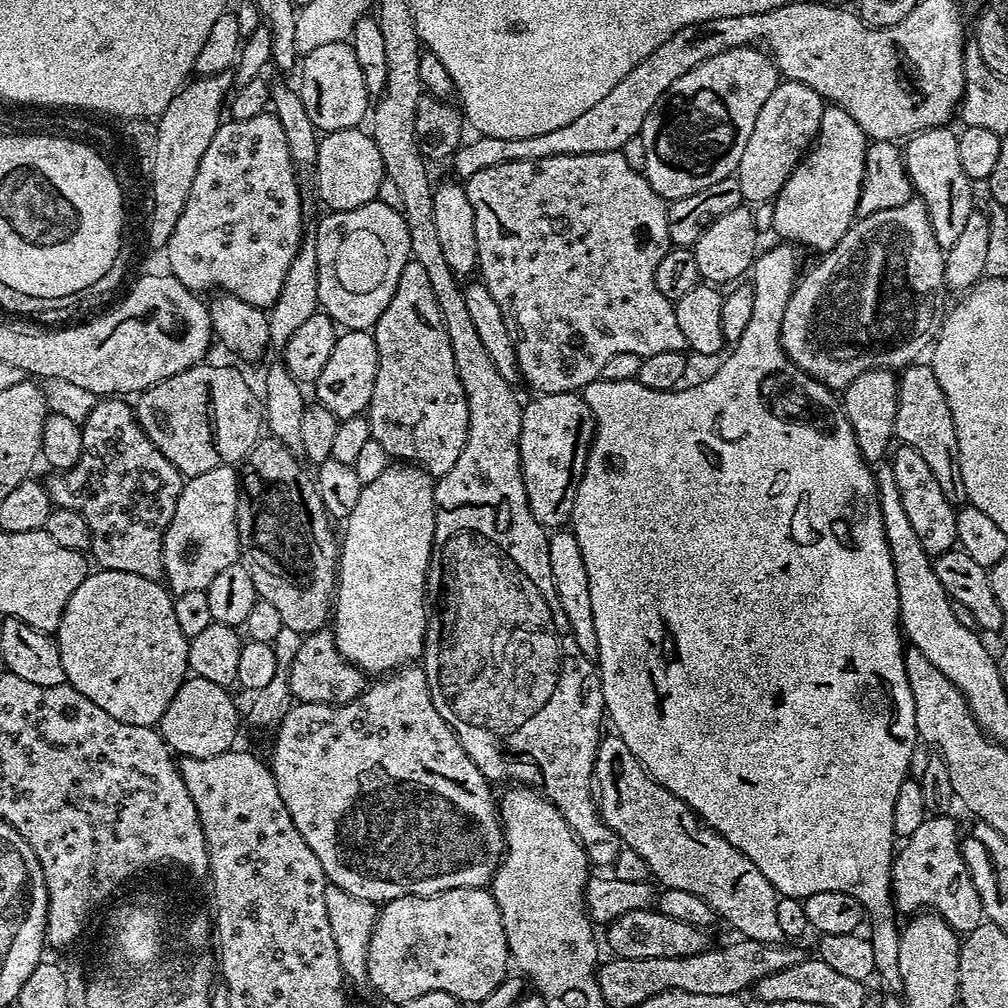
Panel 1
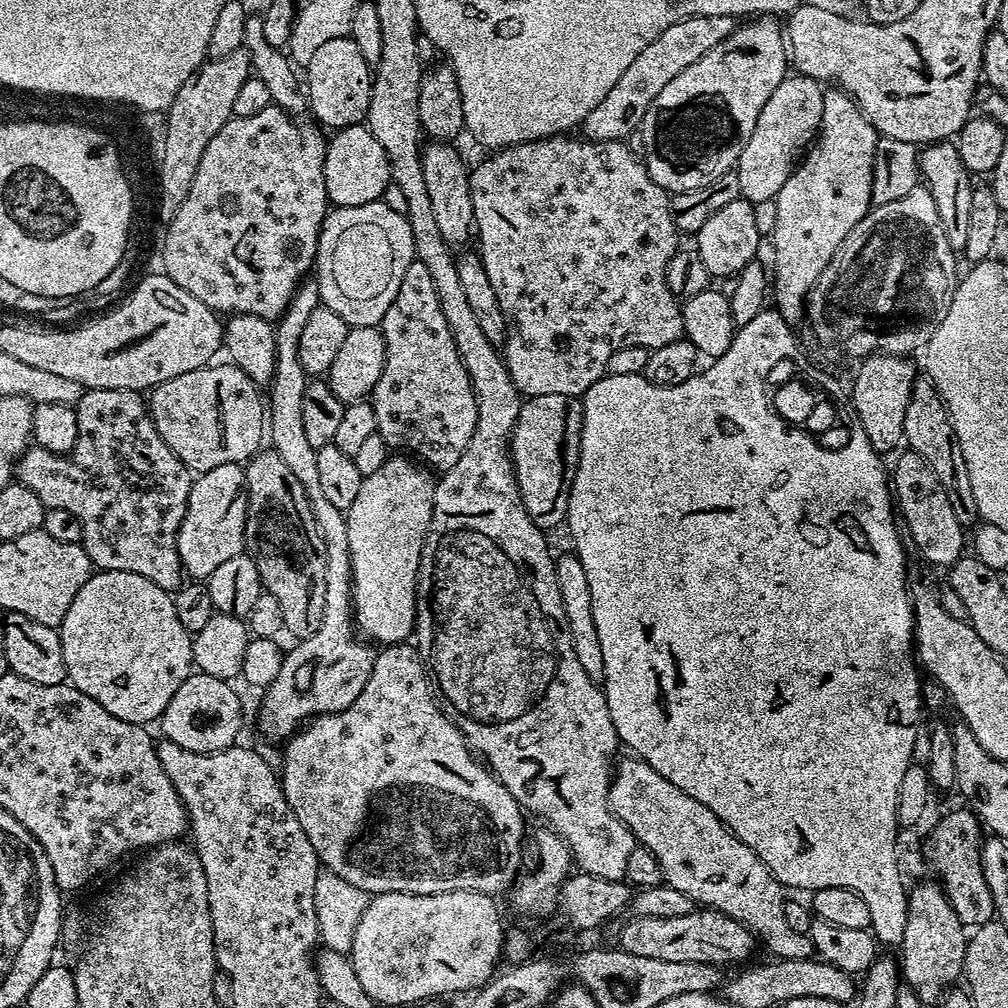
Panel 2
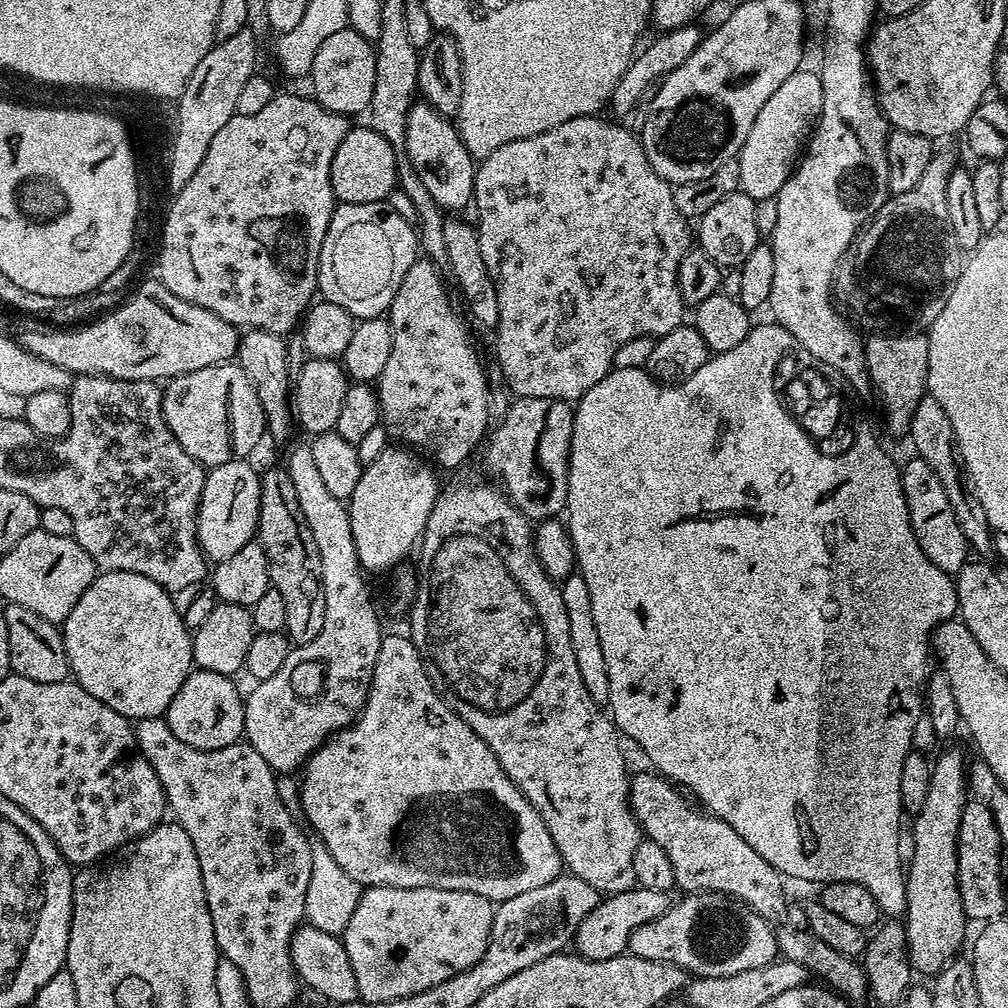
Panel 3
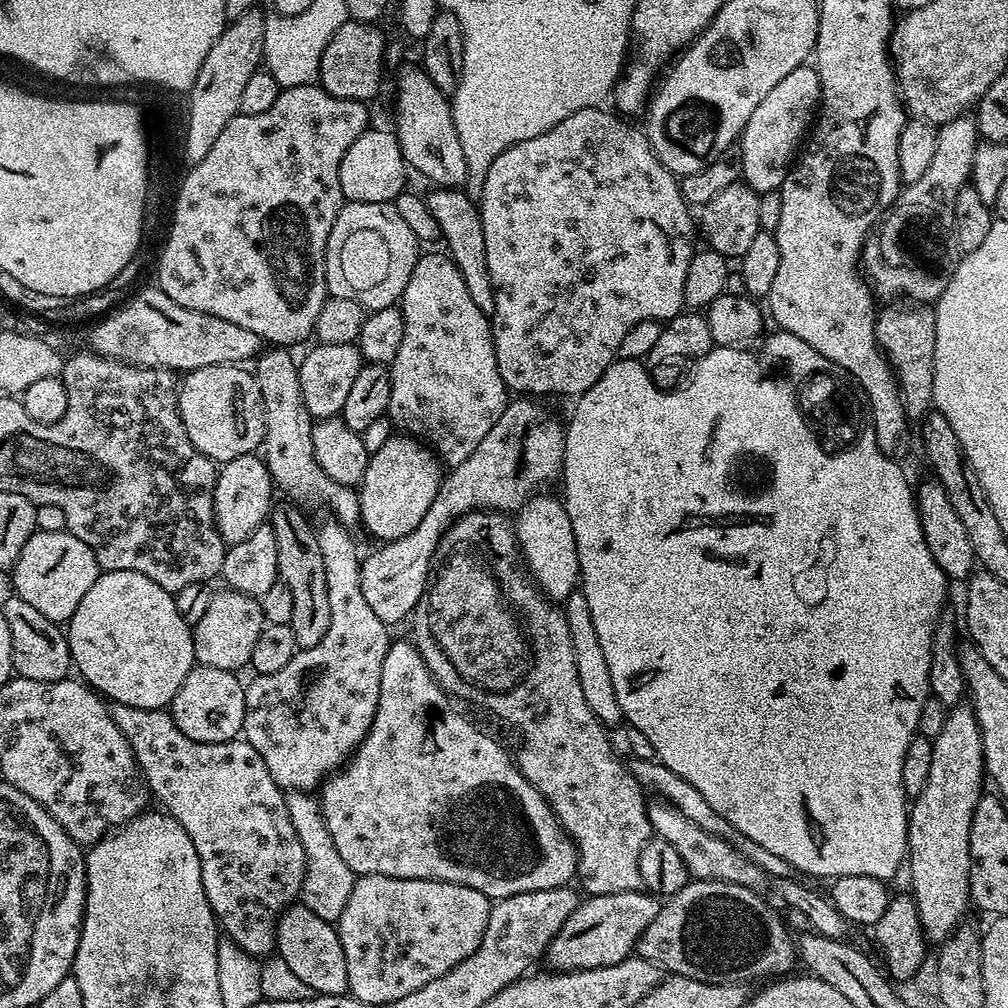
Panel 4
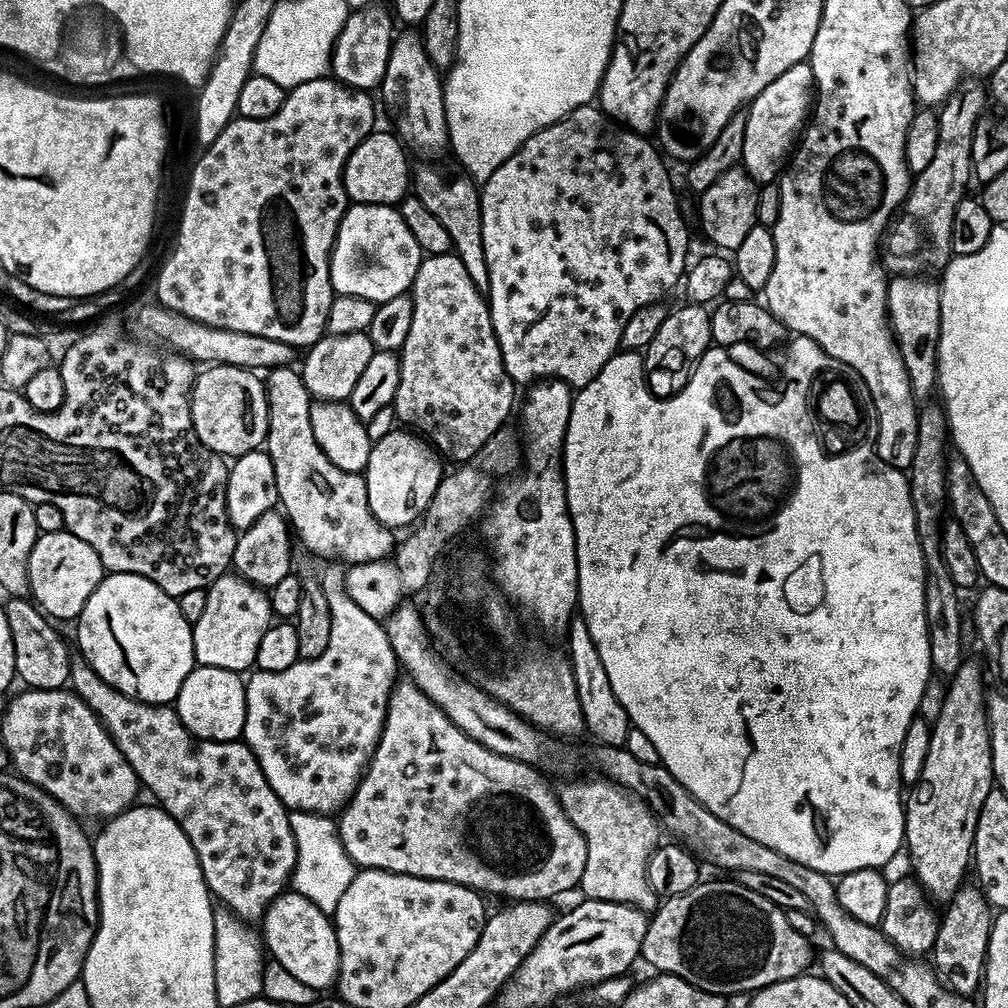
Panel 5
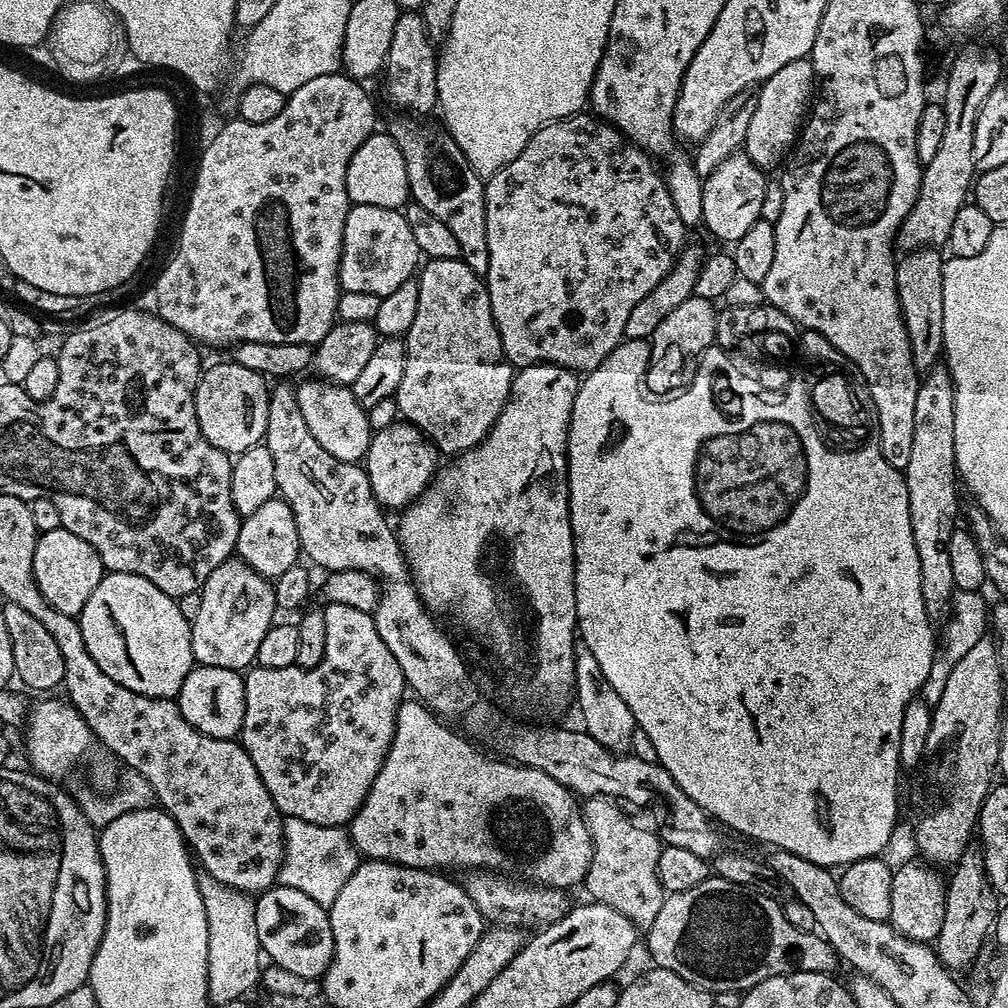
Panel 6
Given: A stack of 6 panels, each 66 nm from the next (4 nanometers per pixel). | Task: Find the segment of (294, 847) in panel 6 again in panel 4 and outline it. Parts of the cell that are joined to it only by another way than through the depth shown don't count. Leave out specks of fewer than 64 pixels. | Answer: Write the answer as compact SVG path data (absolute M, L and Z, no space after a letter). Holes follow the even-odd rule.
M288 792L286 799L290 822L294 822L294 834L298 834L298 842L302 842L302 850L306 854L304 884L300 888L299 899L318 918L329 922L339 921L342 906L346 906L346 898L350 898L357 875L350 870L350 866L346 866L346 862L342 862L338 846L334 846L334 838L330 838L330 830L326 830L319 799L305 792Z

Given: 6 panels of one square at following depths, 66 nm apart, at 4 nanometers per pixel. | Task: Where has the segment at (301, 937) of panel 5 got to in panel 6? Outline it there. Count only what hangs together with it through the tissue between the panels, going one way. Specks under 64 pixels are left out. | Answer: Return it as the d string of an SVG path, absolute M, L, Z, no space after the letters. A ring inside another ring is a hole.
M279 884L273 885L257 897L255 925L258 928L261 951L271 963L306 979L323 977L325 970L328 969L329 963L332 961L333 927L330 926L327 909L320 907L318 902L293 887L282 887Z

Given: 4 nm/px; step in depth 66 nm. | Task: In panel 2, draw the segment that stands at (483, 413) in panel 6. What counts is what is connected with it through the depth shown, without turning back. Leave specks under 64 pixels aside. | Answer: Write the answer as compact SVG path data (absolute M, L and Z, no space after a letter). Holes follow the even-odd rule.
M413 259L412 264L406 266L406 274L402 274L402 286L398 286L398 294L394 294L394 302L390 302L390 310L386 310L378 327L386 342L386 362L370 394L376 431L388 443L389 449L403 450L433 469L447 470L454 466L454 462L458 462L458 458L462 458L462 450L466 450L466 442L470 442L470 434L474 434L478 406L466 366L462 366L458 346L454 346L450 326L446 326L442 306L438 306L434 282L422 262Z

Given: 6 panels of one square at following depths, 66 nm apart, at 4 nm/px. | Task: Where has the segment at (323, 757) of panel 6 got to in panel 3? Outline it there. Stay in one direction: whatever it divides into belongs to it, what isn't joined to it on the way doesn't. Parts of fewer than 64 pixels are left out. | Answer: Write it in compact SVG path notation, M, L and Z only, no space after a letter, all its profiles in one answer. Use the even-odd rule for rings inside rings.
M311 443L296 444L292 448L292 453L288 456L288 464L286 470L290 474L290 478L294 482L294 490L298 494L298 506L302 510L302 518L306 518L306 526L310 526L310 534L314 537L314 543L318 546L318 558L322 558L322 590L326 598L326 614L322 622L322 634L318 634L318 638L314 638L305 644L297 644L291 649L286 658L286 662L282 662L282 670L278 670L278 674L274 674L271 678L253 683L251 686L252 693L247 693L244 702L244 736L247 743L251 744L254 750L258 750L258 754L262 754L262 758L266 758L266 762L277 774L292 774L303 769L308 763L308 759L314 755L316 751L323 746L324 741L334 732L340 731L341 728L348 727L359 716L364 703L368 697L370 690L370 682L374 674L374 666L378 662L378 646L382 639L382 631L380 632L380 620L376 617L376 608L372 605L372 596L368 593L368 584L365 573L360 567L360 559L358 558L358 546L354 546L354 530L350 526L350 514L348 513L347 503L338 498L334 498L334 494L330 494L330 490L326 490L326 486L322 483L322 477L318 474L318 466L314 463L314 454L312 453Z

